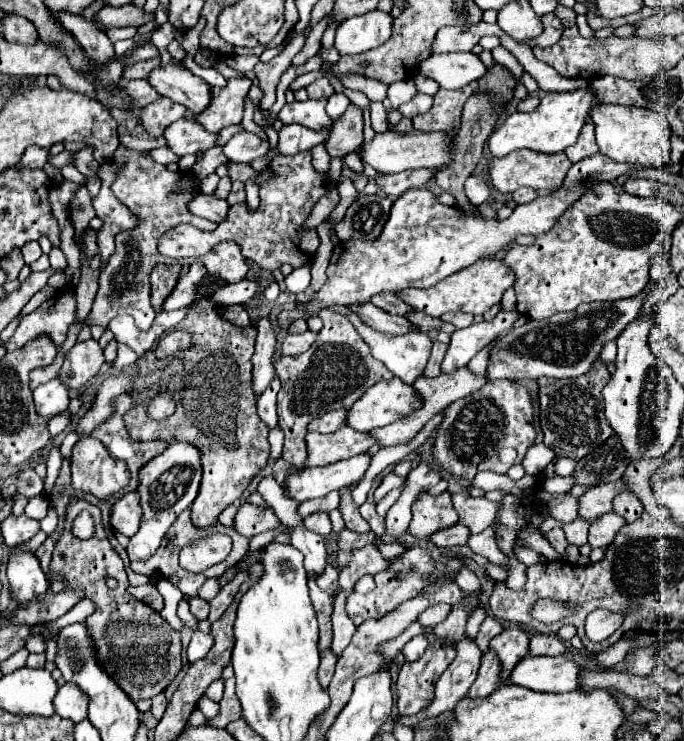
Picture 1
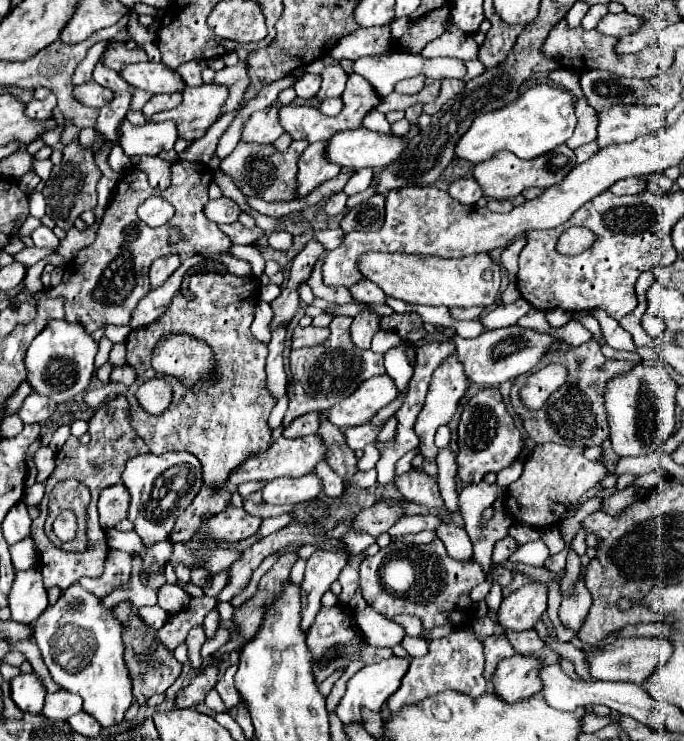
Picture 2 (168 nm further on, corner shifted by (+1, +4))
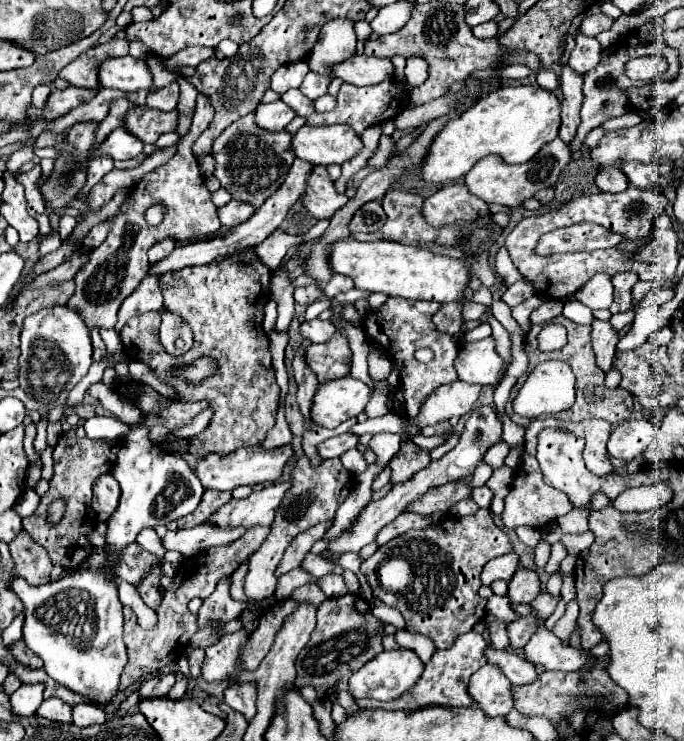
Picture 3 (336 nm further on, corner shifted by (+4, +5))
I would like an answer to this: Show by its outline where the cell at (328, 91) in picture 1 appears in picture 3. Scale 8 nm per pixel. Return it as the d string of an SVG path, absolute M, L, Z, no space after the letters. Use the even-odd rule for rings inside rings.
M309 72L309 74L305 76L305 80L303 80L303 84L299 86L299 90L301 90L307 98L315 100L315 98L327 94L329 84L331 84L331 78L321 76L321 74L317 74L317 72Z

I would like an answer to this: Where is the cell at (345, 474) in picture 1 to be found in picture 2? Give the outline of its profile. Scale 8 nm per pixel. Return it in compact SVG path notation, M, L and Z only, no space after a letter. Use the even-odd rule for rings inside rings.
M316 473L302 475L302 477L278 477L266 483L262 489L264 501L274 505L284 503L302 503L316 499L322 491L322 479Z

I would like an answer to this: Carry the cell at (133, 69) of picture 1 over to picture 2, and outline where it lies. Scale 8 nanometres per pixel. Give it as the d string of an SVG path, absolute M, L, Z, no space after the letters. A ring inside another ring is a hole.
M112 41L104 53L104 63L116 71L122 71L126 65L130 63L140 63L140 61L148 61L148 55L144 51L144 47L136 47L136 49L126 49L122 43Z

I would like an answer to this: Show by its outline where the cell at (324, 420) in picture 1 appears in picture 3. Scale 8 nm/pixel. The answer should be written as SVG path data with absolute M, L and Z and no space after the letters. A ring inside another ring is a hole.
M279 399L275 426L267 432L265 440L263 440L263 442L259 442L259 446L261 446L261 448L265 448L265 450L285 446L285 444L289 444L289 442L291 442L291 438L293 438L293 434L291 434L289 426L287 426L285 408L283 407L285 407L285 401Z

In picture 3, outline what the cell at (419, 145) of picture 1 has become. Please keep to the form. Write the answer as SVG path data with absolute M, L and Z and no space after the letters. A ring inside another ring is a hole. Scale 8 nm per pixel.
M303 126L291 138L295 158L309 164L343 164L361 152L363 142L349 126Z

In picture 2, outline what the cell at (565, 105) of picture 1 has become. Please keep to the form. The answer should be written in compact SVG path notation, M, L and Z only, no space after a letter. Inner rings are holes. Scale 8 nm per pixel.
M534 85L508 107L486 115L478 115L470 131L466 131L466 135L462 135L462 139L458 141L456 155L464 161L480 163L494 157L498 151L508 149L522 159L534 159L566 143L574 127L576 127L574 97L560 87Z

